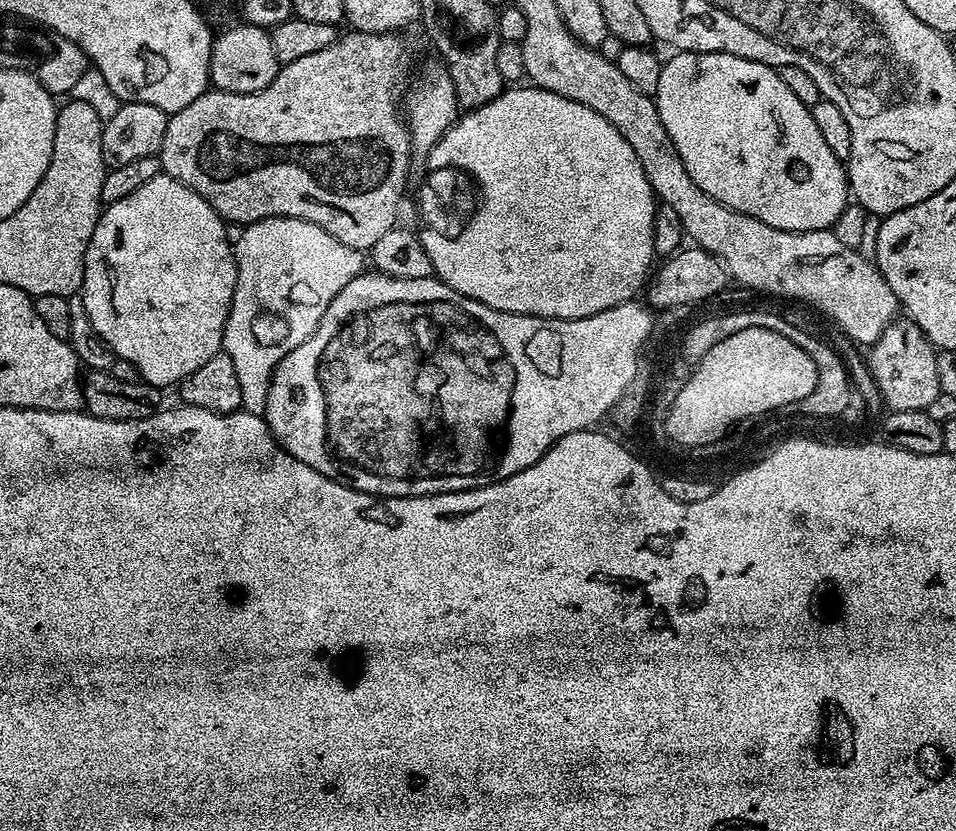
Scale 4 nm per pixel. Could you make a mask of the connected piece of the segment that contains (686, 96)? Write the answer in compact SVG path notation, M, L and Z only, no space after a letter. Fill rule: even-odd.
M677 51L660 65L654 99L662 126L674 142L686 174L694 178L694 186L728 208L778 230L809 232L831 229L850 202L845 161L834 158L814 123L811 107L798 102L779 71L770 65L721 52Z

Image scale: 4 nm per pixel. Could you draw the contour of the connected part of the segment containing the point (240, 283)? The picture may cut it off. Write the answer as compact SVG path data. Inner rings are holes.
M271 216L253 224L245 224L239 232L240 237L234 240L236 289L226 318L222 350L230 362L234 362L234 370L238 373L238 386L242 390L241 409L255 416L263 416L266 394L270 394L270 382L278 362L282 362L290 350L306 342L310 334L314 334L322 322L322 314L326 314L326 306L334 302L338 290L365 271L366 256L361 249L338 242L334 234L302 218Z

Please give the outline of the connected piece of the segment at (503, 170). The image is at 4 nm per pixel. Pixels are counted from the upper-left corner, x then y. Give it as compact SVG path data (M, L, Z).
M524 86L509 87L498 98L486 102L486 106L465 111L426 154L428 168L433 168L436 164L464 164L464 168L472 168L472 172L480 176L480 184L484 184L484 208L480 208L480 216L472 220L472 228L462 230L462 234L451 238L444 237L430 226L425 227L425 232L419 233L420 245L426 250L426 258L430 258L435 279L450 286L450 290L458 290L458 294L474 298L494 310L523 316L541 316L547 320L590 318L594 314L602 314L602 310L629 303L635 297L632 295L647 285L654 268L652 260L656 256L654 214L658 201L652 195L650 182L646 182L642 162L638 162L630 142L626 142L626 138L622 138L622 134L618 134L618 130L614 130L614 126L610 126L610 122L606 122L602 114L594 114L590 106L582 106L570 98L562 98L562 94L554 94L545 88L520 87Z

